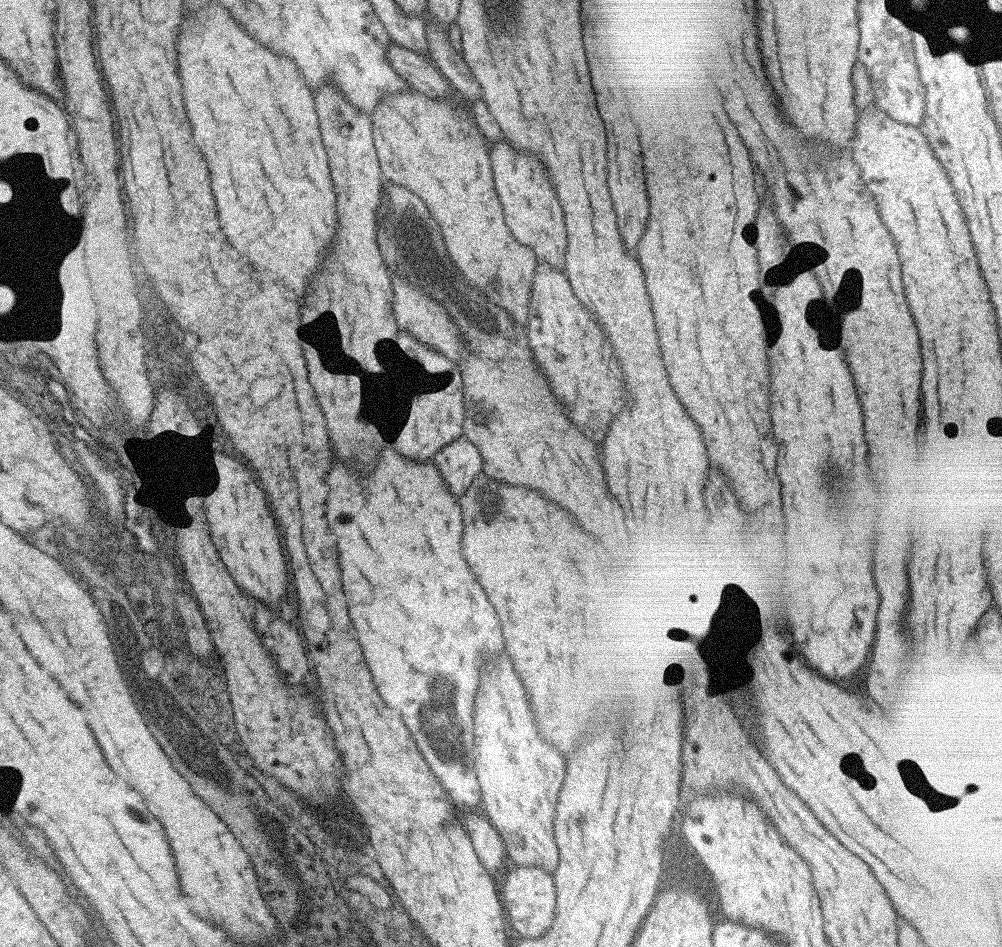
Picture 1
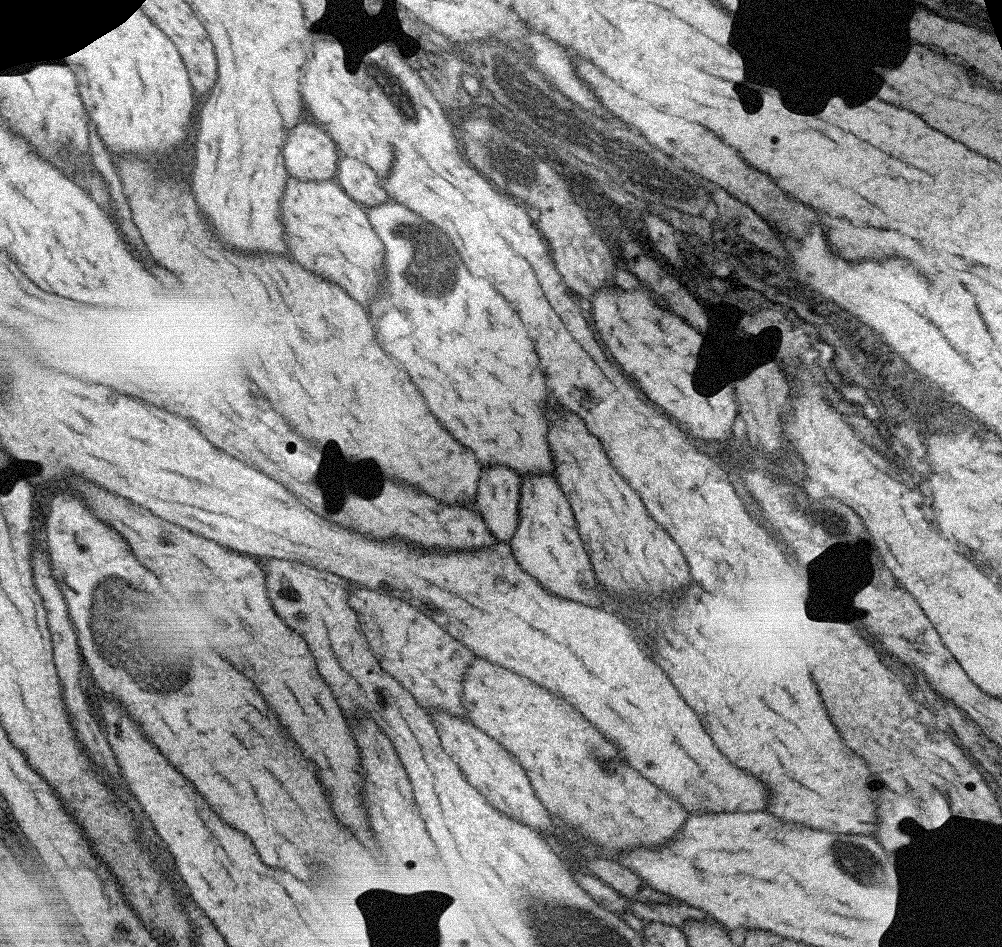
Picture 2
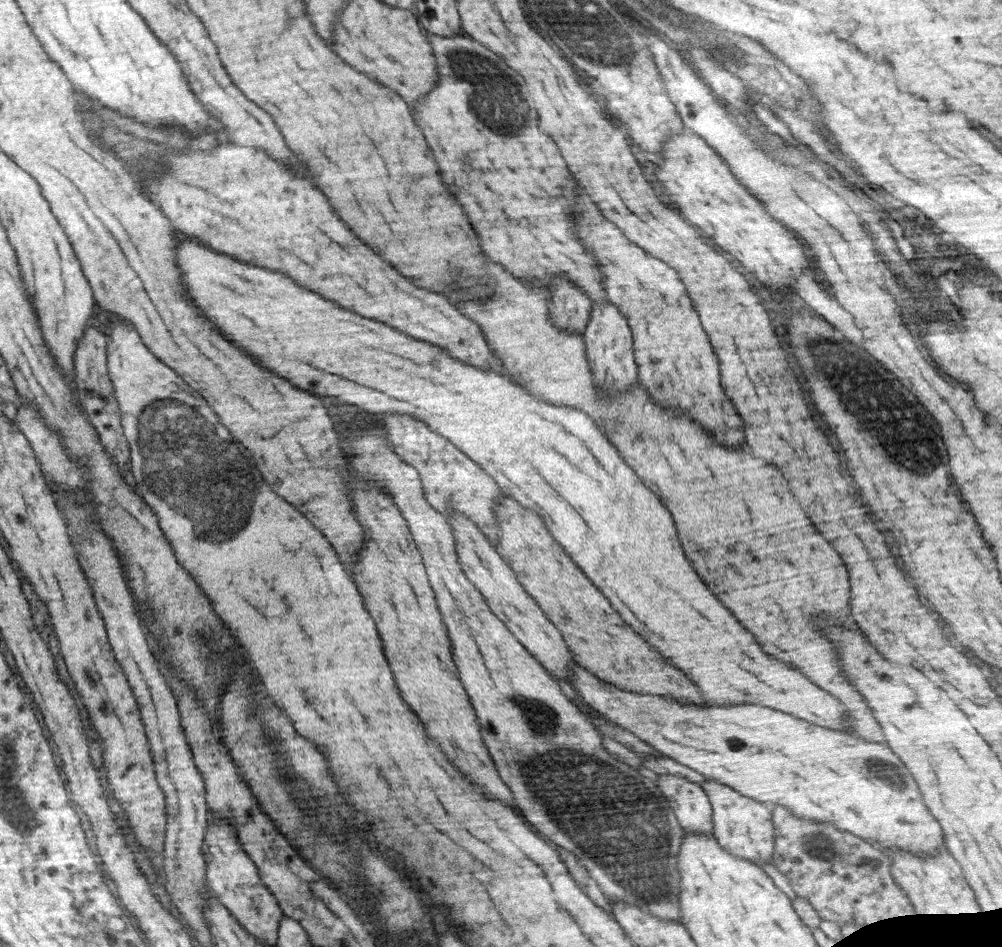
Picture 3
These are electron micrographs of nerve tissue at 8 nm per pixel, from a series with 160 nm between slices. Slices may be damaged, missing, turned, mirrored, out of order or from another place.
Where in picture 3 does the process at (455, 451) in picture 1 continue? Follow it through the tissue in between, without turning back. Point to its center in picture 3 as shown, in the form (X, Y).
(569, 308)

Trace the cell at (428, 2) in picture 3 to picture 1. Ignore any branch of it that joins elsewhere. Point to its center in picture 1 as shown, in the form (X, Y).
(485, 839)

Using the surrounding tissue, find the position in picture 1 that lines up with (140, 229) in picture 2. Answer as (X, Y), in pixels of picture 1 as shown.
(700, 899)

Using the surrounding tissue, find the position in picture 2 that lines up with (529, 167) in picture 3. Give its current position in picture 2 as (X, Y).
(451, 313)

